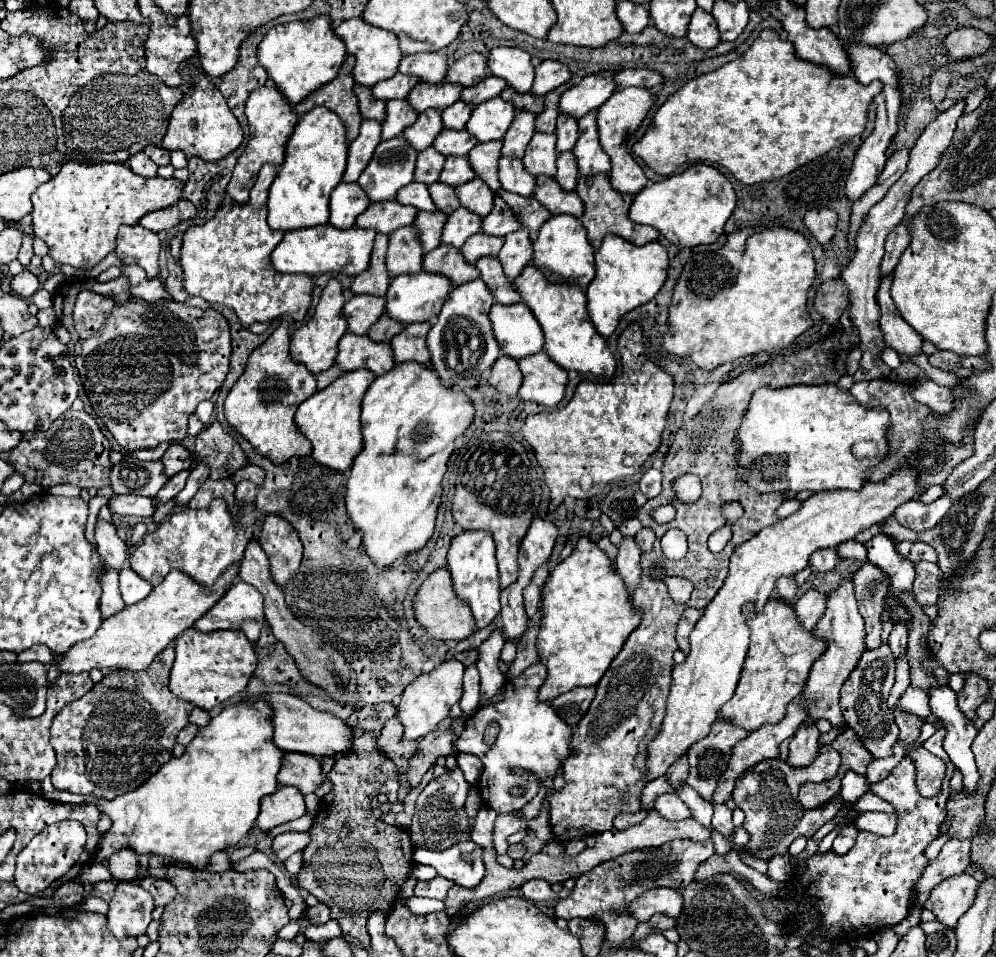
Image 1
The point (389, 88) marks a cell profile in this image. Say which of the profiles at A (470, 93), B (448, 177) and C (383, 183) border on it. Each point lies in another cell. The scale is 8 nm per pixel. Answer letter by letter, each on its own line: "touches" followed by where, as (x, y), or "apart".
A: apart
B: apart
C: apart

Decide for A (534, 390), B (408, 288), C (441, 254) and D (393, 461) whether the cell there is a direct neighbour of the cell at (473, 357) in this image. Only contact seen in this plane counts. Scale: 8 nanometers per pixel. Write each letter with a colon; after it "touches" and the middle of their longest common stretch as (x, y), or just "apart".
A: apart
B: touches (442, 306)
C: touches (466, 282)
D: touches (440, 380)

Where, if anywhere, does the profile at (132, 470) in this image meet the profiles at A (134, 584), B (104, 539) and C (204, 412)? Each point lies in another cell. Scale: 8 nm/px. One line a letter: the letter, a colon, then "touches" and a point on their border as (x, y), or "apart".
A: apart
B: apart
C: apart

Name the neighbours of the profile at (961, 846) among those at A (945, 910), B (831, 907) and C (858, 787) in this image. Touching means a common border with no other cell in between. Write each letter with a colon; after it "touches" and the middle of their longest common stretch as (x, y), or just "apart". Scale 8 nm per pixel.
A: touches (938, 884)
B: touches (916, 882)
C: apart

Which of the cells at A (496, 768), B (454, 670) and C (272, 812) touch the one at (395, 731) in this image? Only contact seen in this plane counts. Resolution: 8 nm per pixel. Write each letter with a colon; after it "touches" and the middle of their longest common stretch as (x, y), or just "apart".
A: apart
B: touches (403, 731)
C: apart

